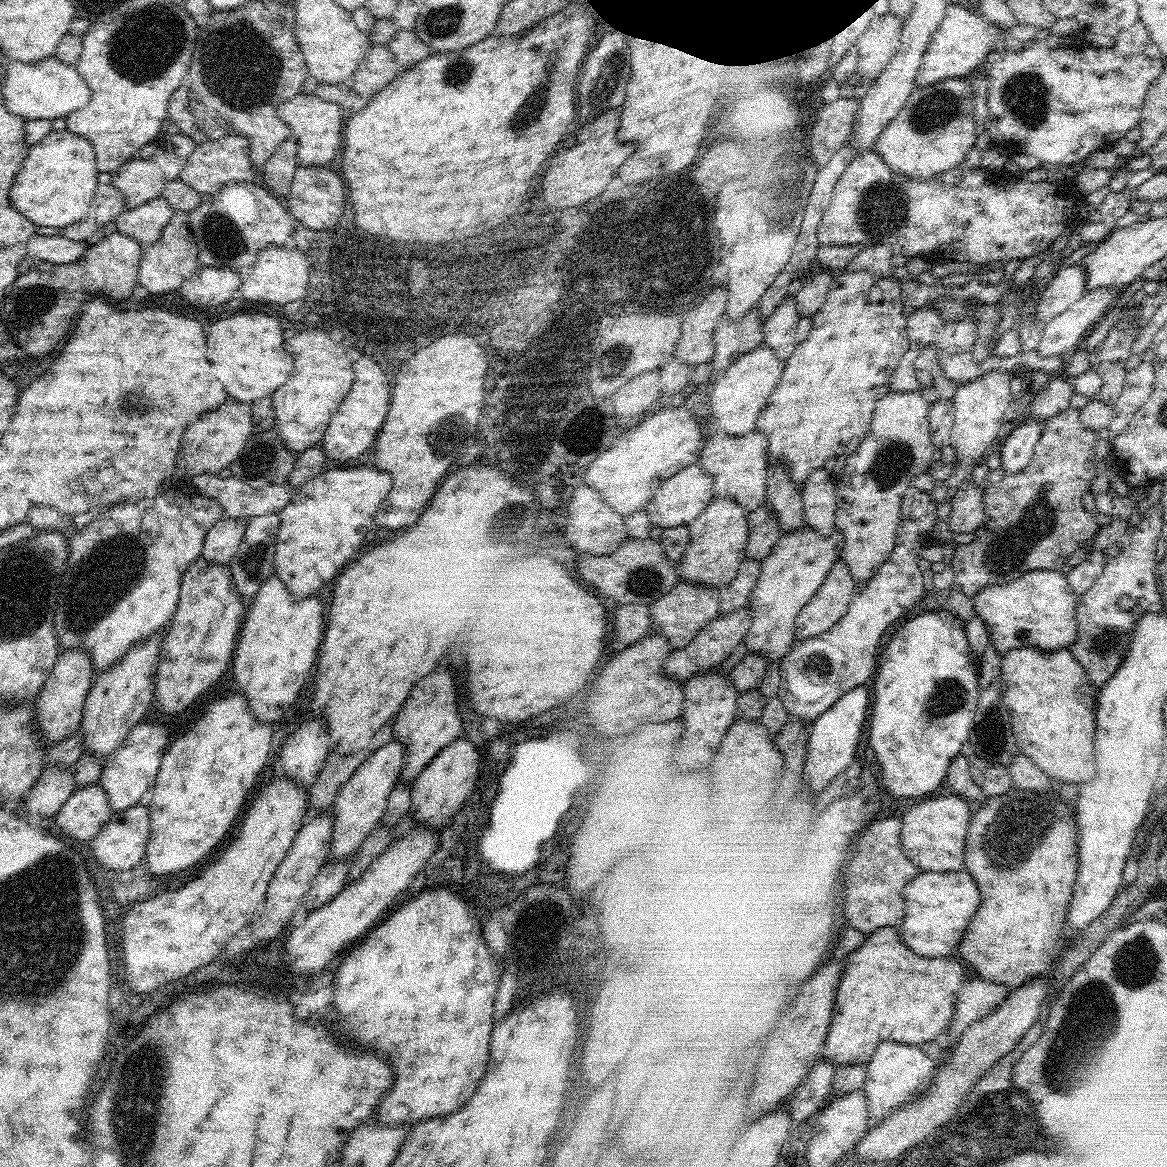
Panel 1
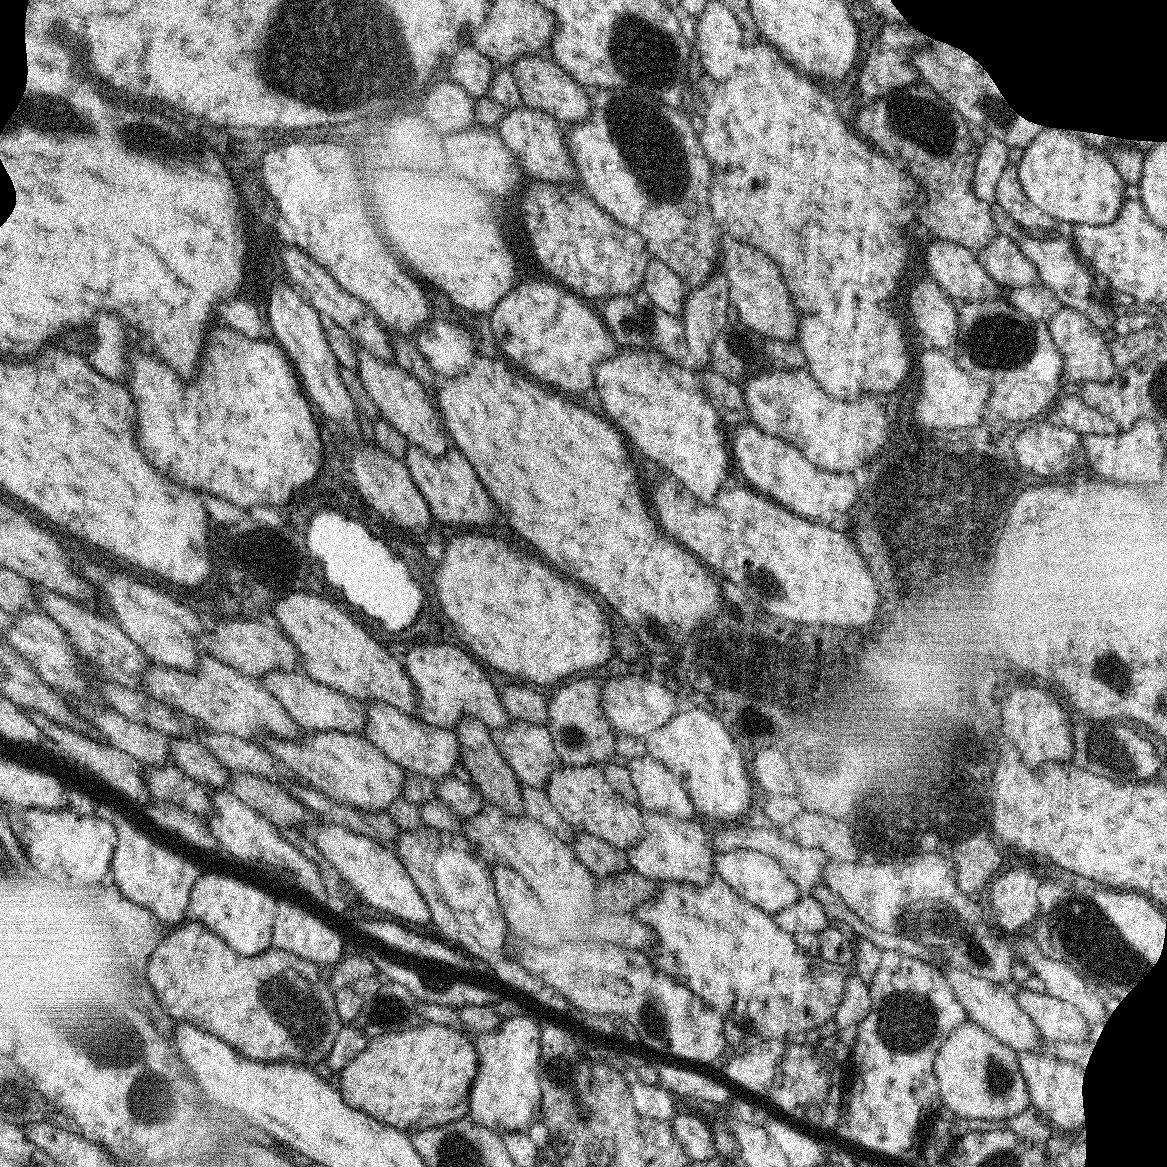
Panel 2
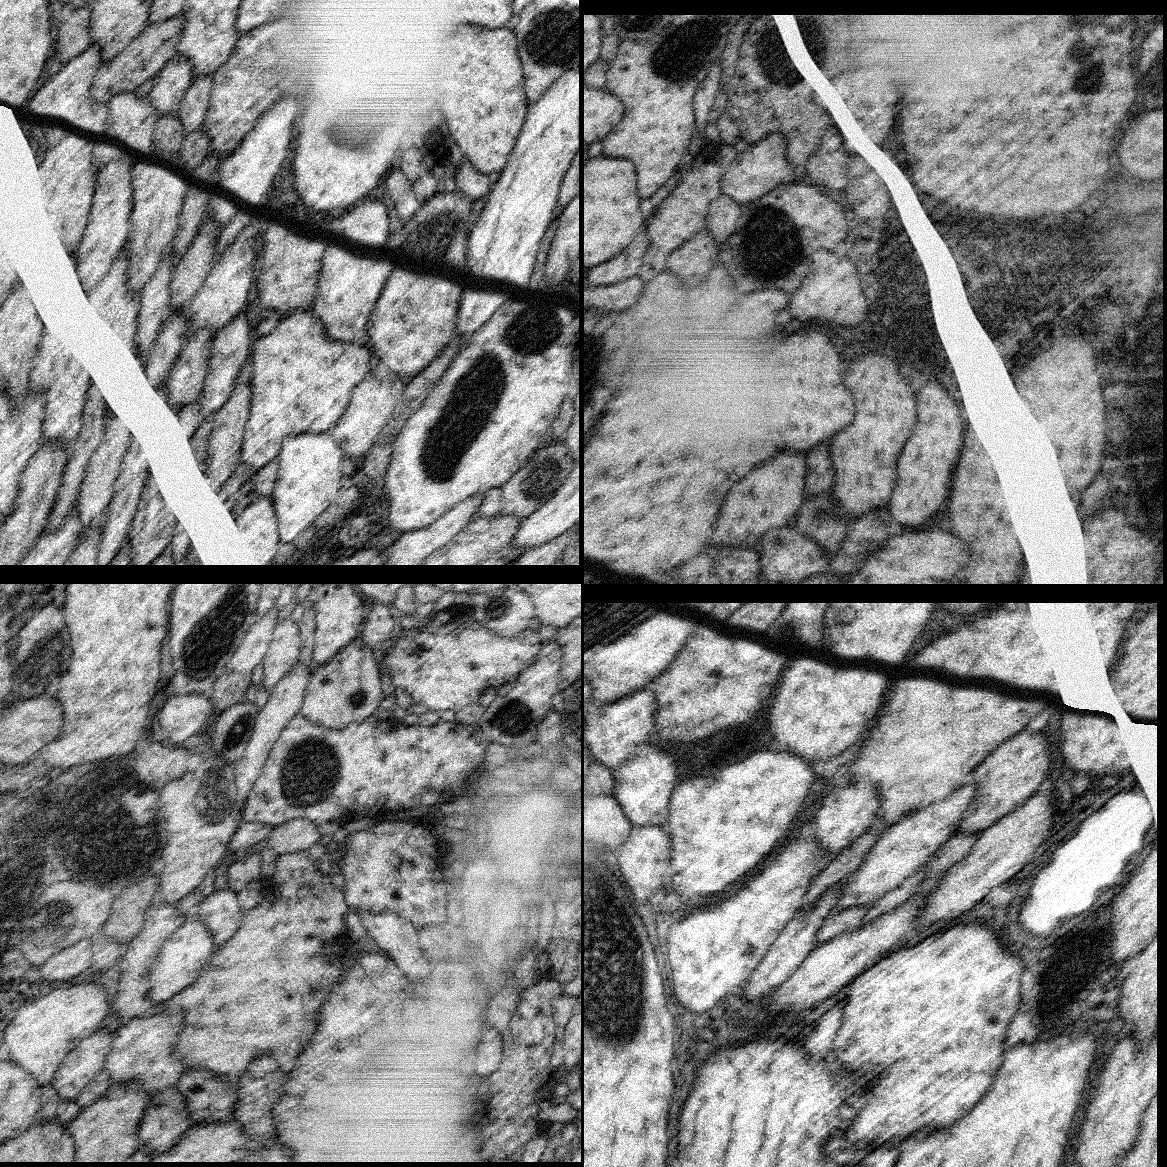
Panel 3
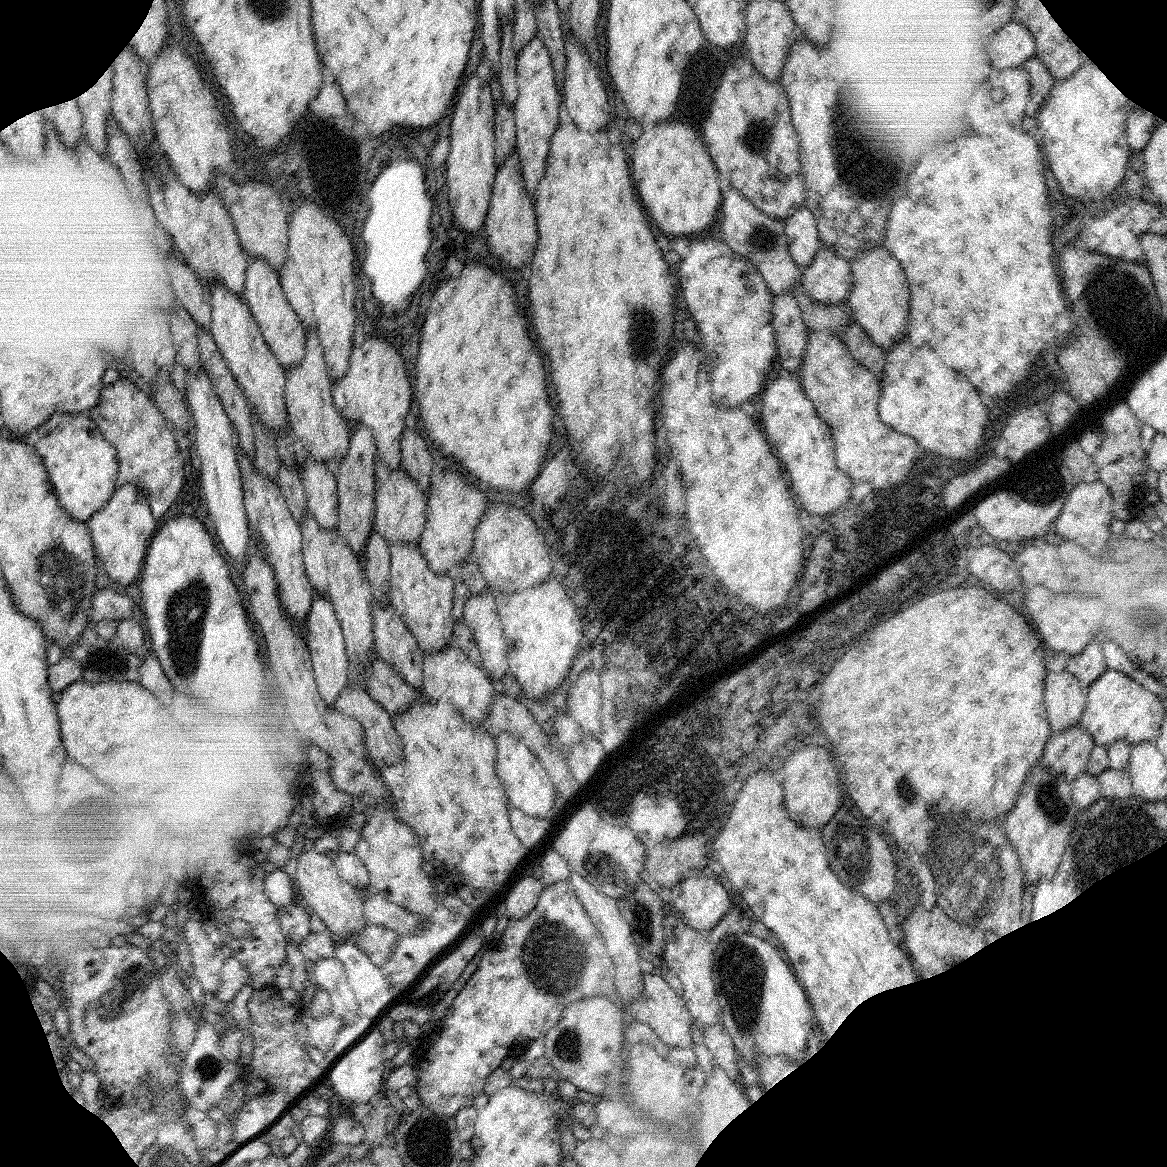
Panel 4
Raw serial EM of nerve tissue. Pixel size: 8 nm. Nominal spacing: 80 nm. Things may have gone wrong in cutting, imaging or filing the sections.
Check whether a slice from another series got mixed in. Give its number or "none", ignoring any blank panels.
none

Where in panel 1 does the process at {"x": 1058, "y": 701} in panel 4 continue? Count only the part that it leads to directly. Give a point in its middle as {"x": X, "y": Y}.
{"x": 379, "y": 69}

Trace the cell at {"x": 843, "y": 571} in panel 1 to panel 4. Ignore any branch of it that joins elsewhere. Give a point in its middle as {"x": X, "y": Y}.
{"x": 325, "y": 644}

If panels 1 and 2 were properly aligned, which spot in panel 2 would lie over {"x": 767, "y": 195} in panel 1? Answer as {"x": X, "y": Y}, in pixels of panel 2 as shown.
{"x": 941, "y": 906}

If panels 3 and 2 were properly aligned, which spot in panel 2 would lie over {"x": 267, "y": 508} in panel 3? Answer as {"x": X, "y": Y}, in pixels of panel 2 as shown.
{"x": 44, "y": 796}

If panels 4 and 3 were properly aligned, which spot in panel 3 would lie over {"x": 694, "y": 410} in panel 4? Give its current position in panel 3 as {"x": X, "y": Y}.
{"x": 980, "y": 570}

